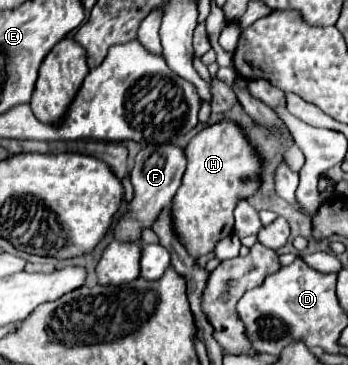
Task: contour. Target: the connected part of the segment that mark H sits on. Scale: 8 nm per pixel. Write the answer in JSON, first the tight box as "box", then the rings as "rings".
{"box":[172,121,260,259],"rings":[[[220,121],[202,129],[190,139],[184,155],[188,165],[172,201],[172,229],[188,255],[198,259],[208,255],[222,237],[232,235],[232,211],[238,199],[246,199],[258,189],[260,163],[240,127],[232,121]]]}

